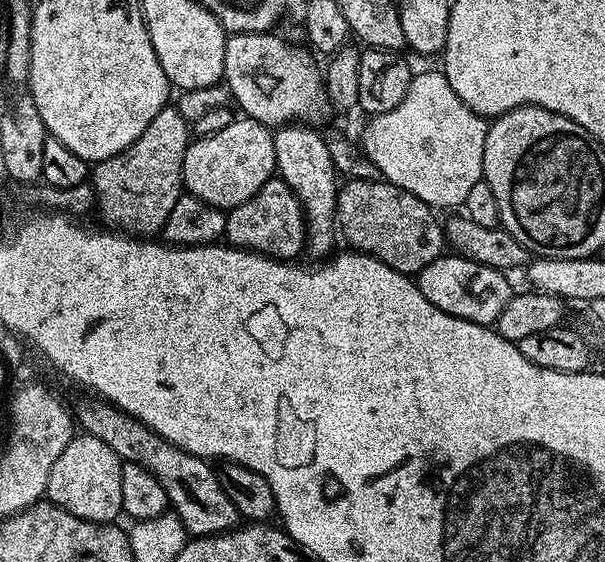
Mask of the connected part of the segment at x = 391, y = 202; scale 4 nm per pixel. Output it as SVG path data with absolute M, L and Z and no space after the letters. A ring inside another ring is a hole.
M387 179L382 180L347 180L346 183L338 189L335 198L335 222L338 231L348 240L350 247L357 252L363 252L366 256L377 258L385 262L398 272L408 274L417 274L429 266L438 256L445 252L445 228L438 220L433 208L415 197L405 189L398 188Z

